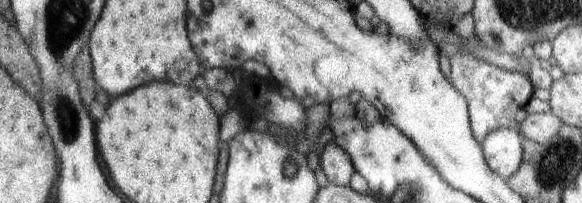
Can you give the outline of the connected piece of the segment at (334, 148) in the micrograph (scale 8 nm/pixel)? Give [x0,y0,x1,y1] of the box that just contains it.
[320,140,357,187]

